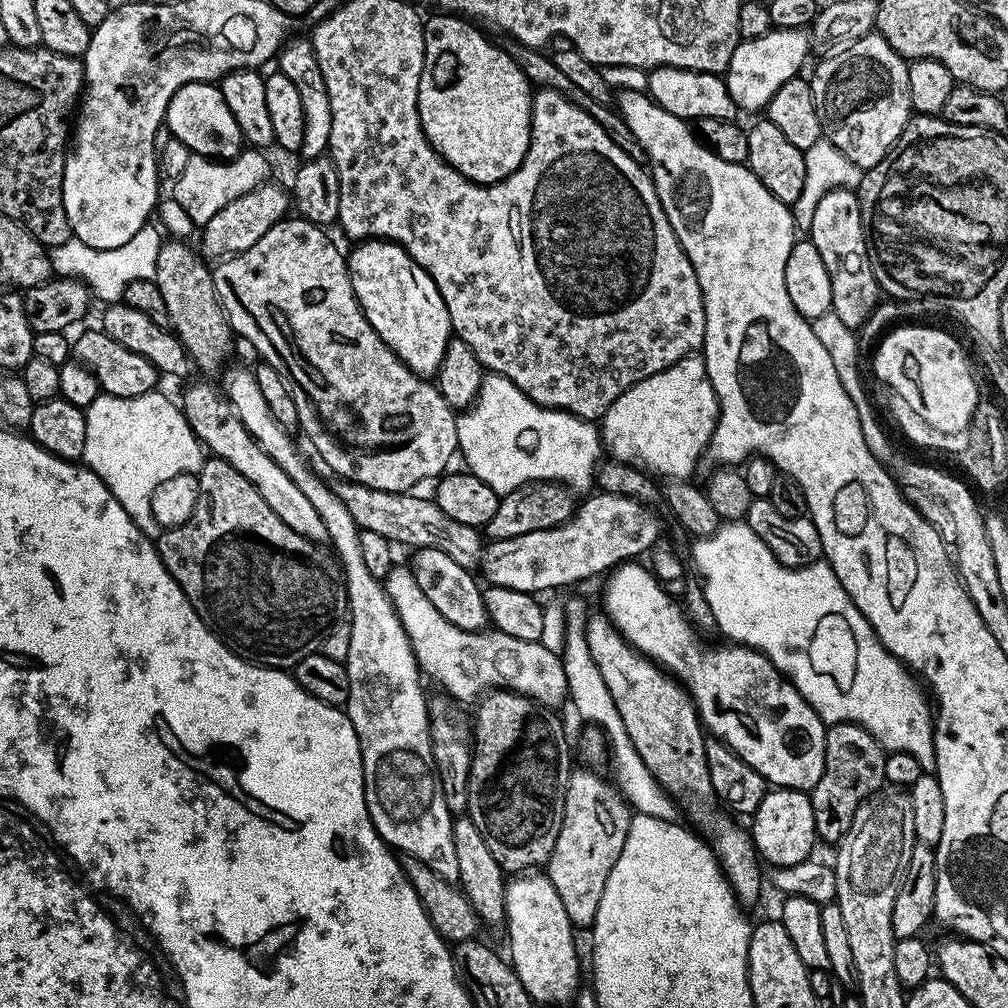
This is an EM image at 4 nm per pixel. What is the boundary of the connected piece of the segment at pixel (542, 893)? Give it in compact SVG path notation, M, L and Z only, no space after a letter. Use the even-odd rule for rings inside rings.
M520 874L507 881L504 919L508 928L507 955L522 986L526 986L526 994L537 1005L571 1005L582 987L580 956L576 953L577 933L562 906L562 898L558 898L558 890L554 890L547 875Z

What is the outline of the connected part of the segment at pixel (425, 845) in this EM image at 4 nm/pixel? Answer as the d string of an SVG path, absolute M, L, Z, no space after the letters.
M251 367L231 368L223 373L225 376L222 388L238 414L242 426L246 426L246 430L250 430L250 434L259 442L262 450L266 450L266 454L270 454L270 458L274 458L274 462L278 462L278 466L282 466L282 470L290 474L294 486L298 486L298 490L306 494L306 498L313 504L314 510L318 510L322 523L326 526L328 540L336 546L334 550L342 567L344 586L348 590L350 620L352 616L352 629L348 632L348 656L346 655L346 667L350 674L350 694L346 711L360 739L360 753L364 763L364 797L372 825L376 827L376 833L384 839L385 844L397 853L418 858L418 862L426 862L426 866L430 866L430 870L434 870L434 874L438 874L444 880L459 881L458 853L454 851L452 833L454 814L446 806L442 782L438 778L434 762L430 700L424 697L424 688L420 685L422 671L416 662L412 639L406 634L383 583L376 580L374 574L370 574L370 570L366 570L366 558L362 558L360 545L361 529L357 528L350 510L346 510L339 491L324 484L312 473L311 466L304 461L303 454L296 449L296 444L292 441L293 433L280 425L274 414L270 414L270 406L266 406L266 397L262 390L258 390L255 371Z

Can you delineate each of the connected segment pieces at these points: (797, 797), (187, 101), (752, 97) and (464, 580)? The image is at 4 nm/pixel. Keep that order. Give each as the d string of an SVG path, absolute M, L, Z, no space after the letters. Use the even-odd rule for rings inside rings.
M773 787L762 798L758 810L751 817L750 831L752 843L765 865L790 867L807 861L818 841L811 795L799 788Z
M215 83L187 84L182 86L170 98L166 128L171 135L180 140L193 154L209 158L219 158L221 161L232 161L240 155L245 143L240 133L234 114L230 114L230 106L226 106L226 98L222 98L219 87Z
M773 28L762 34L762 38L741 40L728 63L726 79L730 98L734 98L737 109L756 112L767 109L770 98L778 94L778 86L801 75L804 63L810 60L810 36L803 28L782 30Z
M418 548L411 553L410 567L418 586L422 586L422 594L430 598L434 610L442 614L448 622L454 622L463 632L478 632L489 627L488 611L484 605L484 594L481 585L476 585L473 573L467 568L458 566L450 554L442 554L442 550Z

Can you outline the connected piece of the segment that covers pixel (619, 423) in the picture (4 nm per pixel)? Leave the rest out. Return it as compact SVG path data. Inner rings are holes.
M693 354L650 378L642 378L642 382L631 384L602 417L602 444L607 451L608 448L612 451L613 461L639 466L660 478L687 480L693 475L691 472L695 470L700 455L705 455L719 416L720 404L704 361Z

